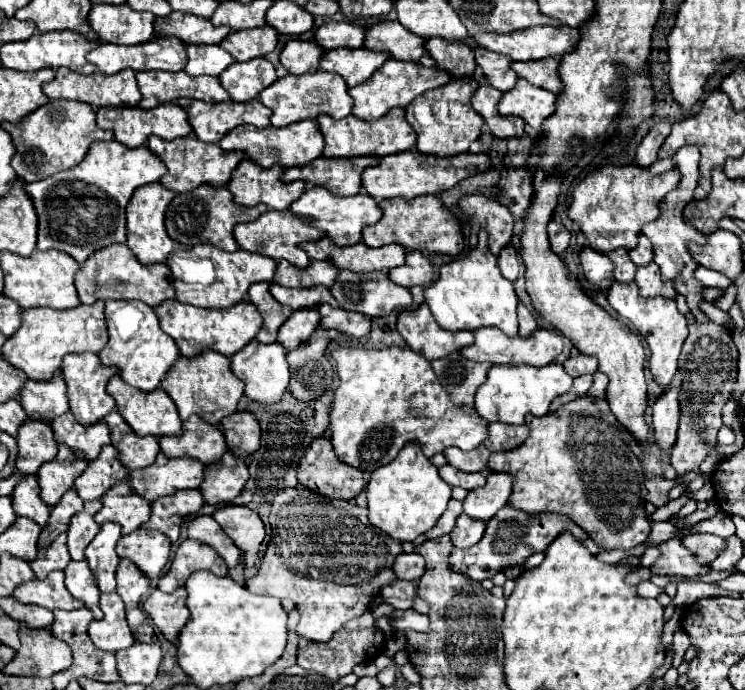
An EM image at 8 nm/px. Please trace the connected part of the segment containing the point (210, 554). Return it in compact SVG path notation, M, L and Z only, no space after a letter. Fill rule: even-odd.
M187 539L175 551L175 559L173 559L169 571L159 579L157 587L163 593L173 593L175 589L179 589L179 587L185 585L187 577L193 571L199 571L199 569L211 571L217 577L227 575L225 561L211 547L207 547L207 545L199 543L199 541Z

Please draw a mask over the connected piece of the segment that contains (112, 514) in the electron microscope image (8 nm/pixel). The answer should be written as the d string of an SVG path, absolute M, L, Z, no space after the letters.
M129 477L115 485L115 489L109 489L109 493L105 493L101 497L101 511L95 513L95 521L99 525L113 521L121 525L121 537L133 533L135 529L139 529L145 521L149 521L149 509L151 505L147 501L141 501L141 497L137 493L131 493L131 485L129 485Z

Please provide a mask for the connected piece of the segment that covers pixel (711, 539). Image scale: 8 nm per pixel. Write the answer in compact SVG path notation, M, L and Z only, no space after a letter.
M691 535L683 539L683 545L687 545L687 549L693 549L693 553L699 553L703 561L711 563L727 547L727 541L717 535Z

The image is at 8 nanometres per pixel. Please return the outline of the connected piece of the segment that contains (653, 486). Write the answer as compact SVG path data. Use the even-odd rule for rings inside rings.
M653 477L653 479L645 479L645 487L647 487L647 501L653 503L655 507L663 507L669 503L667 493L669 489L675 485L675 481L667 481L661 477Z

